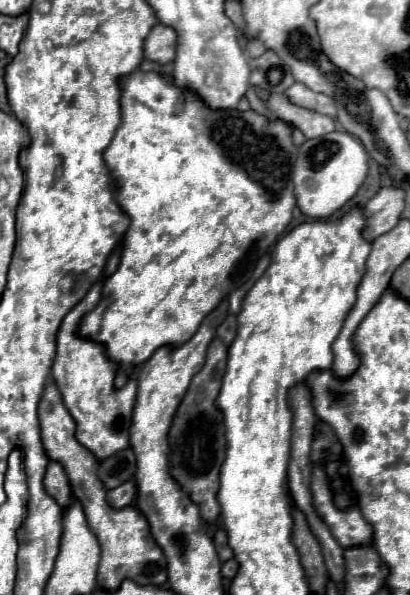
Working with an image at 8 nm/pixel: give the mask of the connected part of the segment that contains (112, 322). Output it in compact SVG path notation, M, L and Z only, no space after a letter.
M135 71L129 77L121 79L121 125L111 141L111 145L105 149L105 163L111 169L113 183L117 185L117 203L123 209L123 213L131 219L129 229L123 237L123 247L121 247L121 261L117 271L105 279L103 283L103 293L101 301L97 303L95 309L83 315L77 335L91 339L95 343L101 343L105 347L105 355L117 365L117 375L115 375L115 389L121 389L127 379L161 347L171 347L177 349L185 341L189 341L195 331L199 329L201 321L223 301L227 299L235 289L239 289L243 283L247 283L253 275L253 269L257 261L269 253L269 249L277 243L279 235L285 231L285 227L291 221L291 213L295 207L295 195L293 195L293 165L297 159L297 147L291 141L291 131L283 121L269 121L267 117L257 115L255 111L213 111L209 109L197 95L191 91L179 89L171 83L167 83L163 77L157 73L141 73Z

